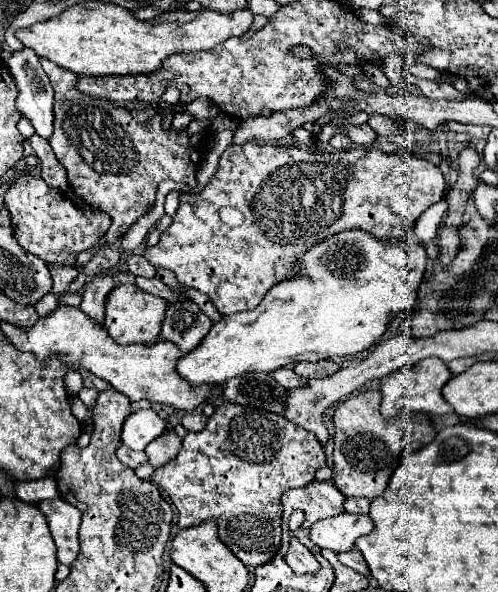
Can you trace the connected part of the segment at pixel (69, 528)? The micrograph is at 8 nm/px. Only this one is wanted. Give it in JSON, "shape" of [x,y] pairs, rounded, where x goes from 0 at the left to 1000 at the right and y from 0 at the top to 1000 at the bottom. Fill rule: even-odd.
{"shape":[[[122,841],[82,845],[74,858],[90,868],[98,882],[98,895],[114,922],[114,946],[131,956],[143,956],[143,949],[159,936],[155,895],[163,885],[163,865]]]}

